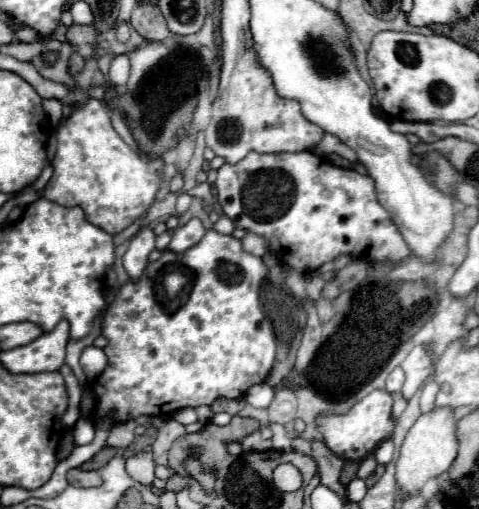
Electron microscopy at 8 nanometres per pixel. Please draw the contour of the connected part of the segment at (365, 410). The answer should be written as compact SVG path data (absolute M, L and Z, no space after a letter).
M373 391L363 397L349 413L345 415L327 415L319 419L319 427L323 431L321 439L325 445L343 459L363 461L383 439L393 435L395 423L391 421L391 395L387 391Z

